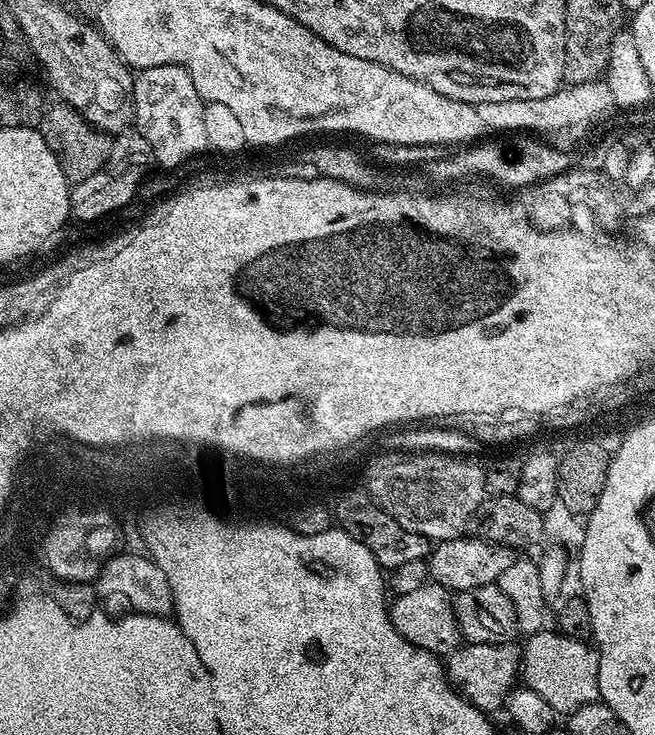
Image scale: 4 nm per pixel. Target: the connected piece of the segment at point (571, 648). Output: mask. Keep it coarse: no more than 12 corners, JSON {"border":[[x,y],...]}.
{"border":[[543,628],[525,640],[523,687],[556,714],[595,703],[600,654]]}

